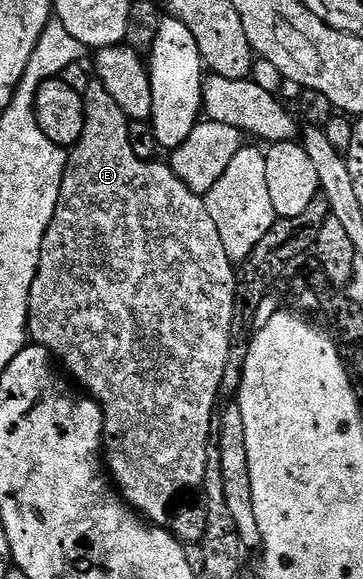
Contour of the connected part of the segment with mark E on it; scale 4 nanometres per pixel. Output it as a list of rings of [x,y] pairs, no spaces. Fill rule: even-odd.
[[[91,82],[88,90],[83,95],[84,102],[84,134],[80,134],[80,138],[74,147],[69,149],[66,157],[66,169],[64,170],[64,178],[60,186],[60,198],[56,202],[56,210],[52,214],[52,222],[48,226],[48,230],[44,234],[44,242],[40,250],[40,266],[36,278],[32,282],[32,290],[28,298],[28,306],[30,307],[30,318],[28,321],[28,336],[37,347],[47,348],[50,355],[54,357],[59,365],[62,364],[67,368],[65,371],[72,377],[73,383],[78,384],[83,393],[94,400],[102,407],[102,447],[104,449],[104,464],[108,469],[109,475],[112,477],[113,483],[116,485],[117,491],[120,493],[123,501],[129,504],[135,512],[141,514],[149,523],[155,526],[162,526],[167,523],[168,513],[171,511],[174,499],[181,494],[185,488],[197,489],[204,482],[206,477],[206,467],[208,466],[208,446],[212,442],[212,425],[216,420],[216,408],[214,412],[214,403],[220,397],[220,389],[222,379],[224,378],[224,366],[228,360],[228,350],[230,349],[230,327],[234,321],[234,295],[236,294],[236,264],[228,258],[226,253],[228,245],[220,239],[220,230],[216,230],[216,222],[212,222],[212,214],[208,214],[208,206],[203,197],[197,196],[192,190],[188,190],[188,186],[184,186],[184,182],[180,182],[180,178],[176,178],[176,174],[171,170],[169,163],[155,162],[154,160],[141,160],[136,158],[136,154],[132,154],[132,146],[128,146],[128,130],[130,129],[130,120],[124,114],[124,110],[120,110],[120,106],[116,106],[116,101],[112,99],[112,94],[108,94],[108,90],[104,90],[104,86],[97,82]]]

